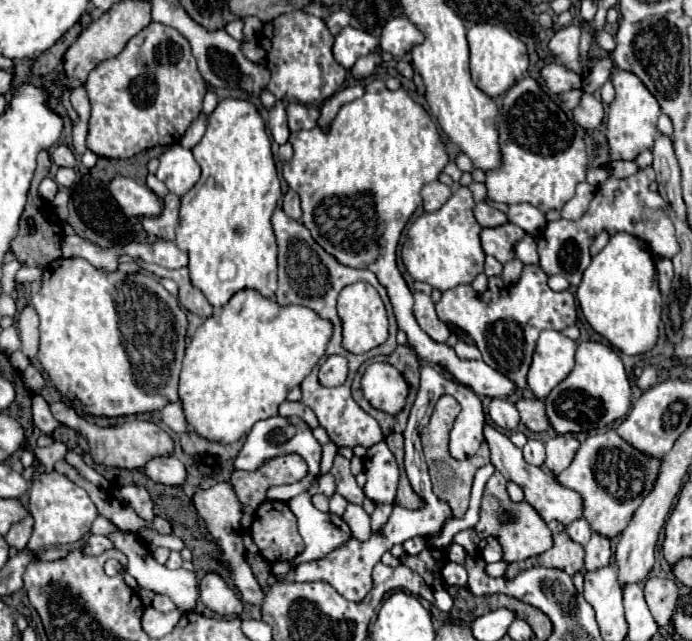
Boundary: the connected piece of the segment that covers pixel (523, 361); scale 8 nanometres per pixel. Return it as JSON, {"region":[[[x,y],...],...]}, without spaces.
{"region":[[[524,265],[520,281],[512,285],[512,291],[502,289],[498,293],[492,293],[492,291],[480,293],[480,291],[474,291],[472,285],[458,285],[458,287],[442,293],[442,299],[436,303],[436,313],[444,323],[464,329],[474,339],[476,347],[482,353],[482,359],[490,367],[508,375],[518,385],[518,389],[524,389],[526,387],[526,373],[528,373],[534,345],[536,345],[540,331],[544,331],[544,329],[564,331],[566,327],[574,325],[576,323],[576,299],[570,291],[560,291],[560,293],[552,291],[548,287],[548,275],[538,265]]]}

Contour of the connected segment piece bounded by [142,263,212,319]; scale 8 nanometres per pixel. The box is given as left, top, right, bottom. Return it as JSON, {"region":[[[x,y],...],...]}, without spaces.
{"region":[[[144,263],[142,267],[146,271],[150,271],[150,273],[160,275],[160,277],[174,279],[178,283],[178,299],[180,299],[180,305],[186,307],[190,313],[194,313],[194,315],[198,315],[202,319],[208,319],[212,315],[212,305],[206,301],[206,297],[196,287],[192,287],[186,267],[176,269],[176,271],[168,271],[168,269],[162,269],[158,265],[150,265],[150,263]]]}

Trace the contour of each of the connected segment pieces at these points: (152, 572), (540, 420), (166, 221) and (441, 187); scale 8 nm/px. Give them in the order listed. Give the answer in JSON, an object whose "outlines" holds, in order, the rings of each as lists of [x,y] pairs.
{"outlines":[[[[112,533],[110,539],[114,541],[116,549],[120,549],[126,557],[128,557],[128,567],[126,571],[138,581],[140,587],[146,587],[154,593],[162,593],[162,595],[168,595],[180,611],[192,611],[194,605],[196,605],[196,599],[198,599],[198,581],[196,581],[196,575],[192,571],[186,571],[186,569],[166,569],[164,565],[156,563],[156,559],[152,557],[152,553],[148,551],[146,543],[134,535],[134,533]]],[[[520,399],[516,401],[516,407],[520,411],[522,423],[530,429],[530,431],[550,431],[550,419],[546,417],[546,409],[544,409],[544,401],[540,399]]],[[[168,193],[164,197],[162,213],[156,217],[142,217],[142,227],[150,235],[156,235],[166,241],[174,241],[174,227],[178,223],[178,209],[180,209],[180,197],[174,193]]],[[[432,181],[428,185],[422,187],[422,197],[424,197],[424,209],[426,211],[436,211],[440,209],[448,199],[450,199],[450,187],[440,183],[440,181]]]]}

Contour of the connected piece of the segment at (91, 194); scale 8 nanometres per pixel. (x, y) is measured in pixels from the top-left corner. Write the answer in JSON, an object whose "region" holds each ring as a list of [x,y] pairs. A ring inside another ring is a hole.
{"region":[[[154,147],[154,149],[148,149],[140,155],[134,155],[130,159],[98,159],[98,163],[86,173],[82,175],[82,179],[74,185],[72,189],[72,201],[74,201],[74,207],[80,215],[80,219],[92,229],[96,231],[98,235],[102,235],[104,239],[108,239],[112,245],[122,245],[122,243],[128,243],[134,239],[134,219],[124,215],[122,209],[116,205],[114,197],[110,195],[110,181],[114,177],[132,177],[134,181],[142,183],[148,169],[146,169],[146,163],[150,161],[150,157],[156,157],[164,151],[164,147]]]}

